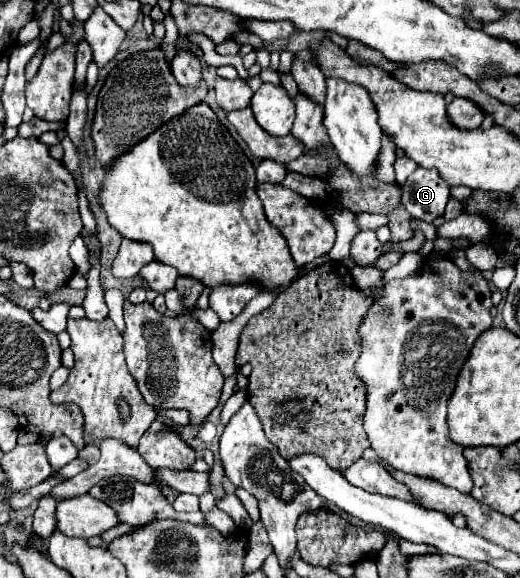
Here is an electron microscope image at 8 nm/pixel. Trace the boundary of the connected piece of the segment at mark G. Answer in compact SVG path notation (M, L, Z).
M418 167L402 185L402 205L412 217L432 223L444 215L450 199L450 185L438 175L436 169Z

